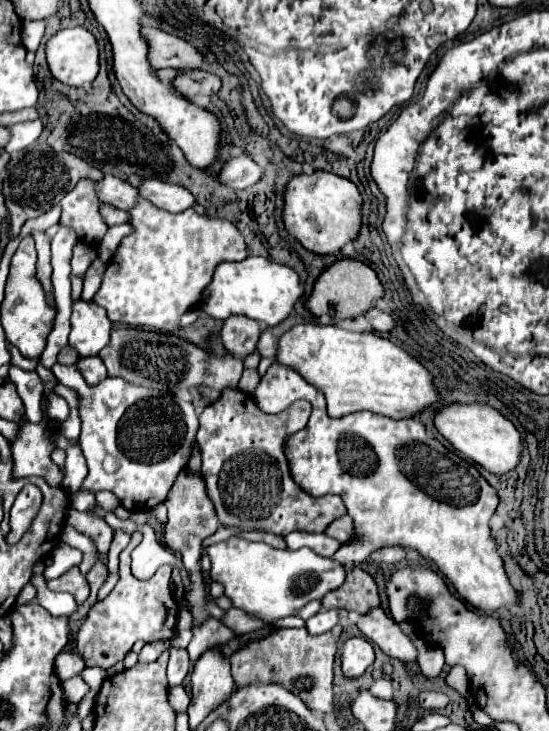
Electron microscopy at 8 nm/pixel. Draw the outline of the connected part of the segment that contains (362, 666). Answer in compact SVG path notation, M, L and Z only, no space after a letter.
M363 637L347 639L341 657L341 667L347 677L361 677L375 661L373 645Z

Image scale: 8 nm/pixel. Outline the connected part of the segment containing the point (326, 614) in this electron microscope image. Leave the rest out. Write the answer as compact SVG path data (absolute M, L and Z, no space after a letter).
M321 609L317 615L313 615L311 619L305 621L305 627L309 631L309 635L321 635L325 631L329 631L331 627L335 627L339 623L339 613L335 609Z

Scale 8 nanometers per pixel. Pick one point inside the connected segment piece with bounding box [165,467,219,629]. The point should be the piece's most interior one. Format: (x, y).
(191, 520)

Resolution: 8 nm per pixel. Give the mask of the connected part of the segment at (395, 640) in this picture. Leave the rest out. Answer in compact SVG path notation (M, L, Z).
M381 607L373 609L367 615L361 615L357 621L357 627L363 631L367 639L371 639L375 645L381 647L383 653L399 659L399 661L417 661L417 647L415 643L403 633L399 623L393 623L391 617L385 615Z

